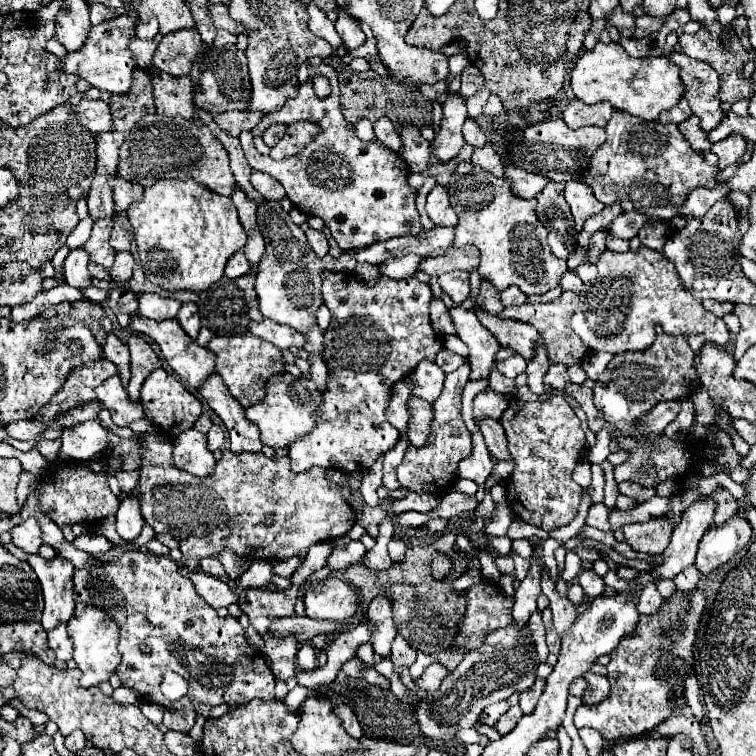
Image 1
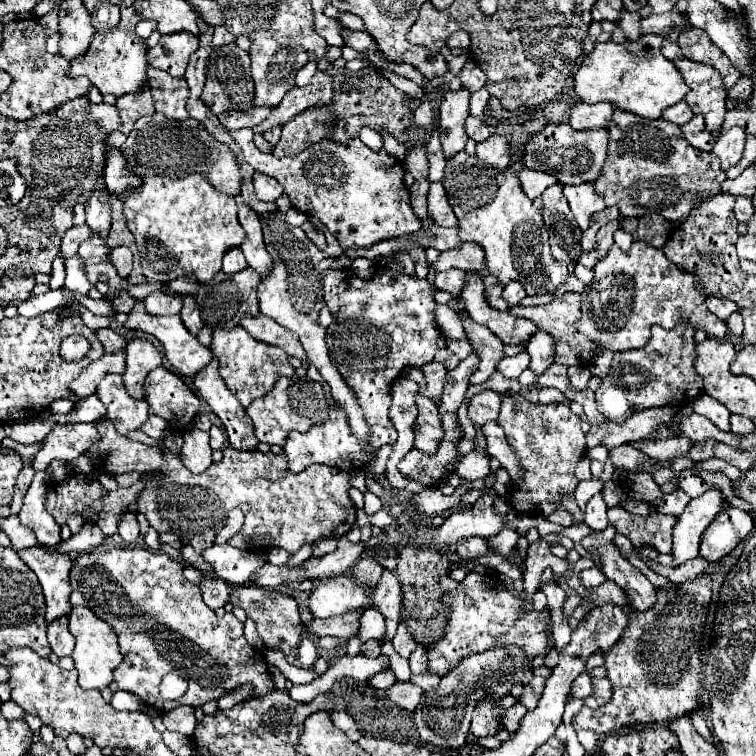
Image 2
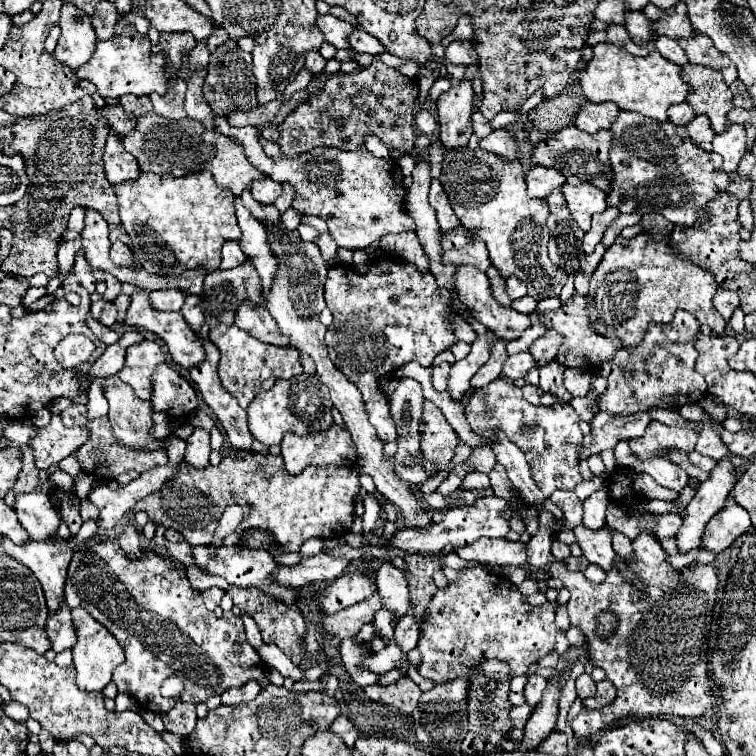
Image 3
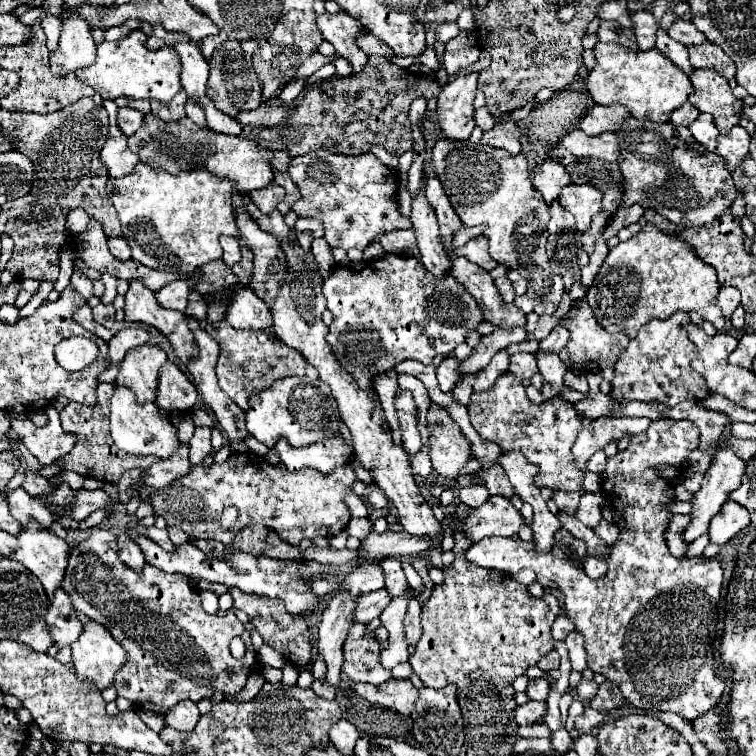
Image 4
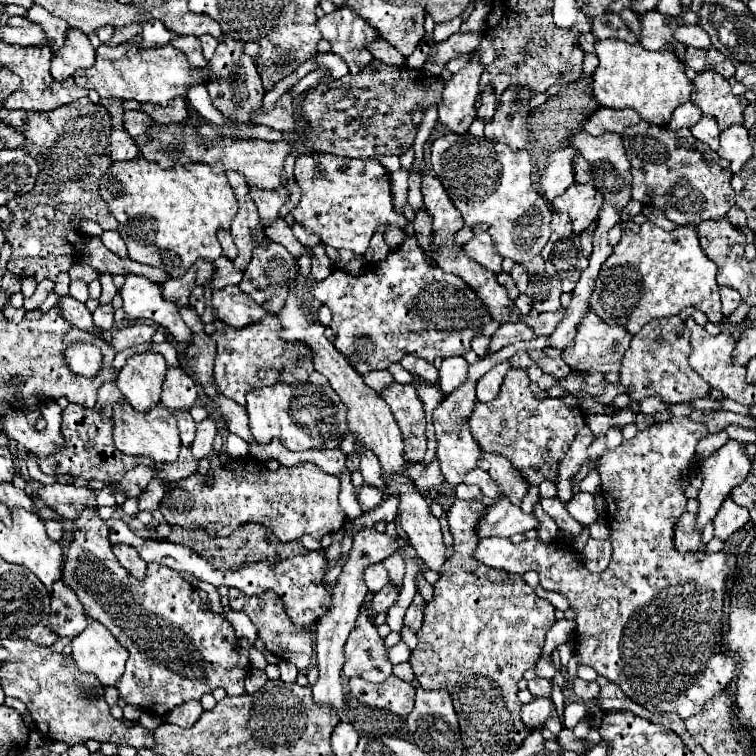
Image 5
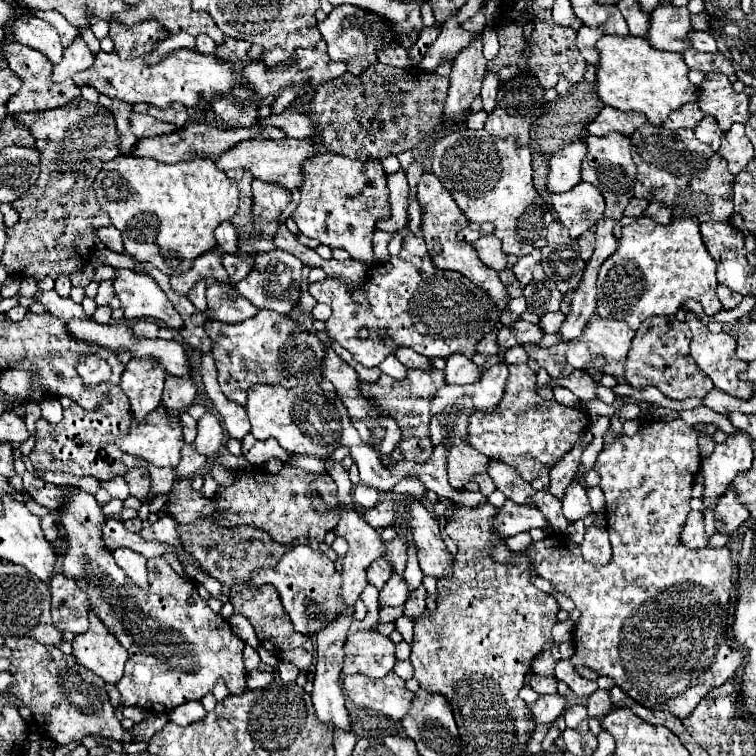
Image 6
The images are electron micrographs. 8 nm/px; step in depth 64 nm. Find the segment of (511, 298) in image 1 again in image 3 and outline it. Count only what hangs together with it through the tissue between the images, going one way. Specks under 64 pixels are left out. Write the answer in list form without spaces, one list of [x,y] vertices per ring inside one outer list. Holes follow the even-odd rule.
[[[510,276],[508,280],[506,280],[506,284],[508,284],[508,296],[510,298],[522,298],[522,296],[526,296],[526,286],[524,286],[524,282],[520,280],[520,278],[516,278],[516,276]]]

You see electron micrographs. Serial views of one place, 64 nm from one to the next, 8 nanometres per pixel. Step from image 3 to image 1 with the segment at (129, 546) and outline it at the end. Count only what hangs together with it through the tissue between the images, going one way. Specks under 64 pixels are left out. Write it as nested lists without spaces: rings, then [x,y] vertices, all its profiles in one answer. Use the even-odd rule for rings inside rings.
[[[132,494],[124,502],[120,502],[120,508],[116,512],[116,530],[126,542],[134,542],[144,526],[144,518],[140,514],[140,502]]]

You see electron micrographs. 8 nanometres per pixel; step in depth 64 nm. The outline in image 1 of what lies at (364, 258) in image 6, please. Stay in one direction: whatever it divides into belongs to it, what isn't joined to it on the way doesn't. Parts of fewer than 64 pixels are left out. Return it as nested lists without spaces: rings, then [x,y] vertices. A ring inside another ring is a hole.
[[[320,64],[316,68],[310,68],[310,74],[326,76],[332,86],[332,96],[318,98],[312,88],[312,78],[306,84],[300,84],[296,98],[290,98],[280,110],[266,114],[252,130],[252,134],[242,132],[238,136],[248,164],[254,170],[276,178],[286,188],[286,196],[300,212],[322,218],[342,250],[358,250],[394,236],[418,234],[422,230],[422,224],[414,204],[416,190],[406,182],[408,166],[404,166],[404,158],[380,142],[362,142],[352,130],[348,130],[346,120],[340,112],[338,78],[332,66]],[[298,120],[318,122],[324,130],[296,156],[278,162],[254,148],[252,136],[262,136],[266,126],[274,122],[292,124]]]

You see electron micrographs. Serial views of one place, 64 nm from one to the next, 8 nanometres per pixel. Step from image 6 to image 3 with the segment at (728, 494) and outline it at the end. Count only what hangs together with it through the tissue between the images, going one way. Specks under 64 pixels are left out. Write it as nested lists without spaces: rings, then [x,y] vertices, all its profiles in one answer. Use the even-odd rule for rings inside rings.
[[[730,504],[730,506],[722,508],[708,522],[704,538],[702,538],[702,544],[704,544],[704,548],[708,548],[712,552],[722,552],[740,534],[744,534],[750,526],[752,526],[752,522],[748,518],[748,512],[738,504]]]

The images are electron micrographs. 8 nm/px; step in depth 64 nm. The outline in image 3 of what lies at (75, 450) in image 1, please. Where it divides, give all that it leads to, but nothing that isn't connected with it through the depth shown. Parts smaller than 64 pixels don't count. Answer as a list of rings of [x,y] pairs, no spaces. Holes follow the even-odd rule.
[[[52,414],[50,424],[38,428],[40,442],[28,442],[28,446],[34,450],[36,466],[50,468],[68,458],[80,446],[80,442],[74,442],[74,434],[86,434],[86,430],[80,426],[64,428],[60,416]]]

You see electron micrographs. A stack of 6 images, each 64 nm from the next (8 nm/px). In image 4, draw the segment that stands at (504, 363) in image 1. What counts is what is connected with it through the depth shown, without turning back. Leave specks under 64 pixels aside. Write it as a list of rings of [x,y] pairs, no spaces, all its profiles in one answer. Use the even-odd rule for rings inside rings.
[[[514,354],[514,356],[510,356],[510,368],[508,370],[522,380],[530,380],[534,374],[539,372],[536,358],[532,354]]]

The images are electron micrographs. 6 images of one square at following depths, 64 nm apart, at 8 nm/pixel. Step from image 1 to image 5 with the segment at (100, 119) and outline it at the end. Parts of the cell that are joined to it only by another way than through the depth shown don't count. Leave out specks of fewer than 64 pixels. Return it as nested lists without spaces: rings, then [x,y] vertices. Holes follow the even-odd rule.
[[[126,110],[124,112],[124,126],[126,126],[130,136],[148,134],[148,130],[152,128],[152,122],[154,120],[144,112],[136,112],[136,110]]]

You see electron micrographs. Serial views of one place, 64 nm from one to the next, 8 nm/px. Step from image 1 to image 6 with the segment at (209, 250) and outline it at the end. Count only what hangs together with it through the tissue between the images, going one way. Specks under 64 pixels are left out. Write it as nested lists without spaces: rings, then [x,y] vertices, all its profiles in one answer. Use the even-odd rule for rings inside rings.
[[[116,156],[114,160],[106,162],[102,170],[96,174],[92,184],[96,200],[100,202],[102,210],[110,216],[112,224],[122,232],[122,242],[126,254],[142,260],[152,262],[168,276],[184,274],[192,268],[192,262],[208,252],[214,240],[214,228],[230,220],[238,210],[238,186],[236,180],[228,178],[222,170],[216,168],[212,160],[190,160],[178,164],[160,164],[148,158],[134,158],[134,156]]]

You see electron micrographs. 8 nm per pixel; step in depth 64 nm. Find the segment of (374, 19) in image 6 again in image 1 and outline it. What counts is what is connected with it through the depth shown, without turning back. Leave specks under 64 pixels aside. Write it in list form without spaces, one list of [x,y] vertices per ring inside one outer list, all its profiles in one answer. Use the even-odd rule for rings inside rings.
[[[312,2],[308,4],[308,14],[310,14],[310,20],[308,20],[308,26],[312,30],[312,34],[324,38],[326,42],[330,42],[332,48],[340,48],[342,46],[342,38],[338,36],[336,28],[334,28],[334,22],[328,20],[328,16],[324,16],[322,10],[318,10]]]

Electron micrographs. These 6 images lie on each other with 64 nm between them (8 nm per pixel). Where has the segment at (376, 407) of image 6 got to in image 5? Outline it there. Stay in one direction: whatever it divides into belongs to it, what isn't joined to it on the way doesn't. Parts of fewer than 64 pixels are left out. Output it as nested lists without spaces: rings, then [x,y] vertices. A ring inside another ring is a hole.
[[[414,376],[410,384],[392,382],[380,392],[402,430],[406,460],[422,460],[426,454],[426,412],[418,398],[418,388],[422,386],[438,386],[438,382]]]

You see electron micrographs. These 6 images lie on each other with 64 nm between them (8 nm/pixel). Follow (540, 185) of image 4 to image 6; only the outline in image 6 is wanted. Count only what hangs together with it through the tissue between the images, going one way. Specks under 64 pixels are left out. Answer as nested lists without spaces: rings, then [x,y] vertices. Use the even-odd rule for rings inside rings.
[[[576,140],[562,150],[558,150],[550,160],[548,174],[548,190],[550,192],[566,192],[576,186],[580,178],[580,166],[588,154],[588,146],[584,140]]]

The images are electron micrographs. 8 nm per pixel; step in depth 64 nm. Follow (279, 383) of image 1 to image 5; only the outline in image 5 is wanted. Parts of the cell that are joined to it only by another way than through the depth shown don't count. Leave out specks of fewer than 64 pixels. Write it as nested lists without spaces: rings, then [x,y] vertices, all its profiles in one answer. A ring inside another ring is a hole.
[[[274,384],[274,386],[264,386],[264,388],[256,388],[250,390],[246,394],[246,410],[250,416],[250,430],[252,436],[256,438],[256,442],[260,444],[268,444],[272,438],[280,438],[282,446],[286,446],[288,450],[294,452],[302,452],[302,450],[334,450],[340,446],[340,442],[344,440],[346,434],[350,434],[350,428],[346,424],[346,406],[340,402],[338,394],[334,394],[332,388],[324,388],[324,386],[316,386],[316,384]]]

